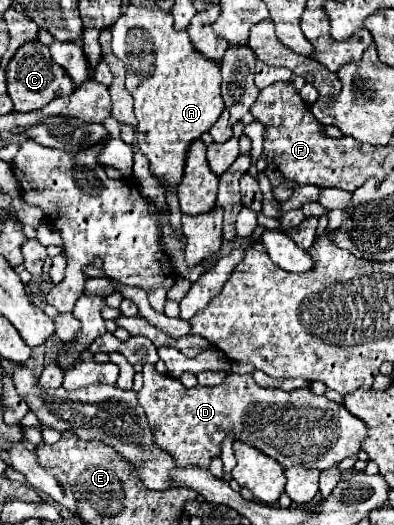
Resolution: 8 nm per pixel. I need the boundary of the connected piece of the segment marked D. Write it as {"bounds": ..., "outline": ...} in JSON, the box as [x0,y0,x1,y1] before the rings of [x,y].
{"bounds":[138,363,368,471],"outline":[[[148,363],[144,365],[142,375],[144,375],[144,385],[138,391],[138,401],[146,411],[156,443],[160,443],[164,451],[170,451],[170,455],[176,457],[176,463],[180,465],[208,467],[210,459],[220,455],[222,439],[226,437],[228,431],[232,431],[244,443],[250,443],[252,447],[266,453],[268,457],[276,459],[284,469],[302,465],[302,467],[316,467],[324,471],[346,457],[354,457],[360,451],[362,441],[368,437],[368,427],[362,423],[362,419],[354,417],[344,405],[332,403],[326,397],[318,397],[308,389],[296,389],[296,391],[264,389],[256,385],[252,375],[236,375],[236,373],[230,373],[226,381],[216,387],[196,385],[192,389],[186,389],[178,379],[156,373],[156,369]]]}

